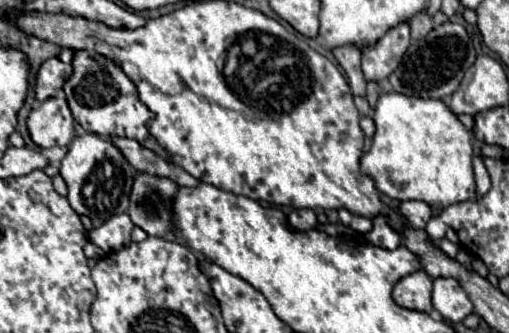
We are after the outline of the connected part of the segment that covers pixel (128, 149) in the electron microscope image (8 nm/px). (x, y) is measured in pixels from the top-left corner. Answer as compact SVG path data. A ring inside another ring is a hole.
M113 137L111 143L123 153L123 157L137 169L137 171L147 171L153 175L163 175L169 179L175 179L181 187L197 187L199 179L195 179L191 173L187 173L183 167L167 163L165 159L161 159L159 155L155 155L153 151L149 153L149 149L145 149L141 143L137 143L135 139L127 139L127 137Z

